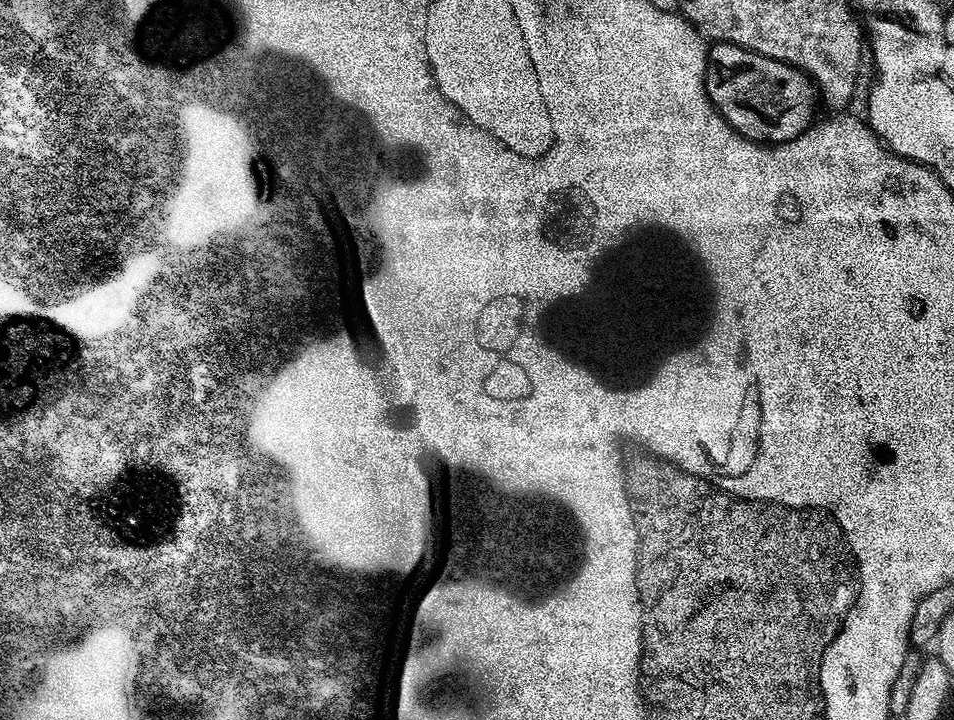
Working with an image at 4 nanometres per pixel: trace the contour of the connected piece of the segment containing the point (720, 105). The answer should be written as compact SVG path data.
M713 43L708 49L708 96L712 104L724 115L724 120L748 142L763 142L769 146L798 140L814 123L812 115L818 108L816 85L801 68L774 58L766 58L757 52L746 50L737 44Z

